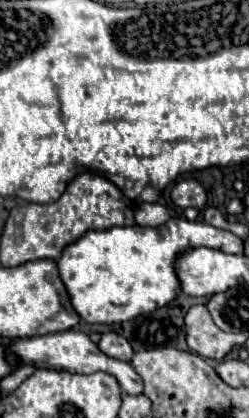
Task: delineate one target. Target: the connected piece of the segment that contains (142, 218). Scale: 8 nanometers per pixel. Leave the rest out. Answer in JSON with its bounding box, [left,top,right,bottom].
[135,203,169,227]

